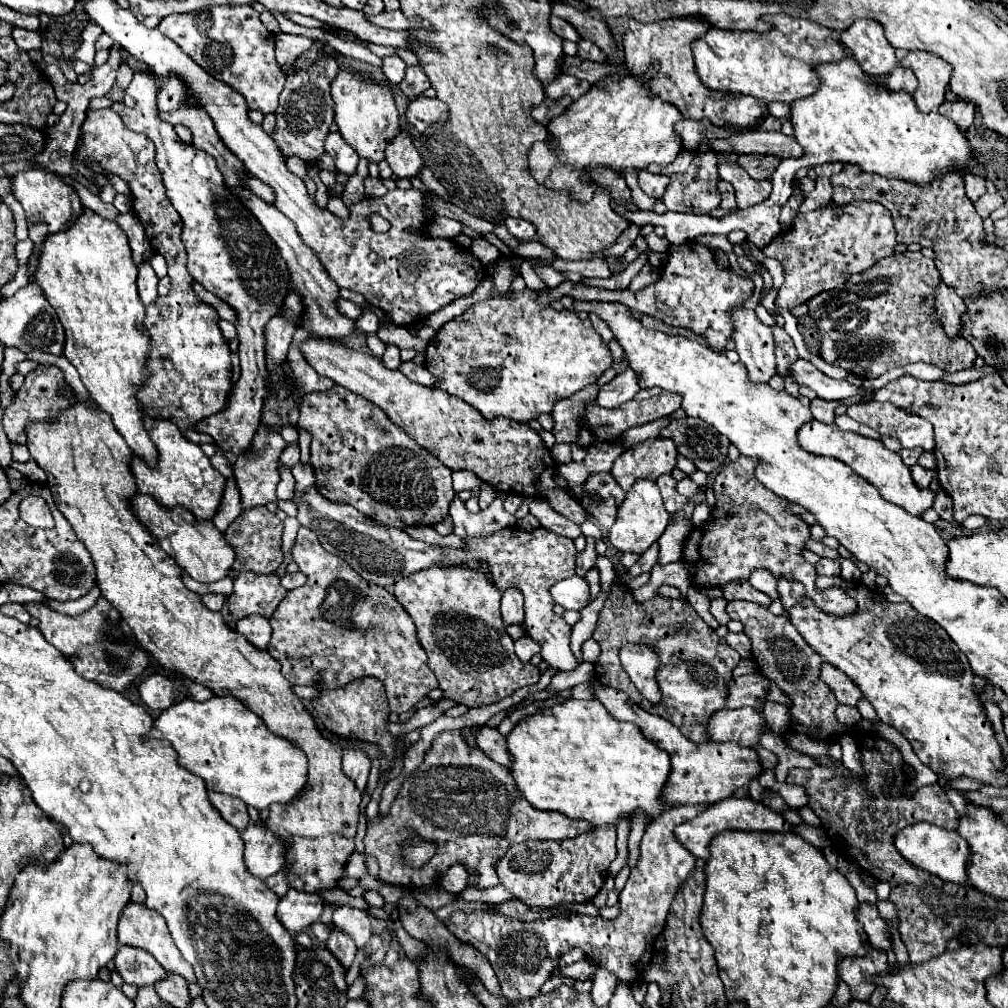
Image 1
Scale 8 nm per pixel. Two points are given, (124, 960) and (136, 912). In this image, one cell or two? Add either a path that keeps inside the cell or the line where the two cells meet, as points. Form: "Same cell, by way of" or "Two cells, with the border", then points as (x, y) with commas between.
Two cells, with the border (122, 946), (128, 945), (134, 948), (145, 949), (146, 952), (153, 955), (154, 960), (157, 960), (158, 964), (161, 964), (161, 967), (166, 972)

